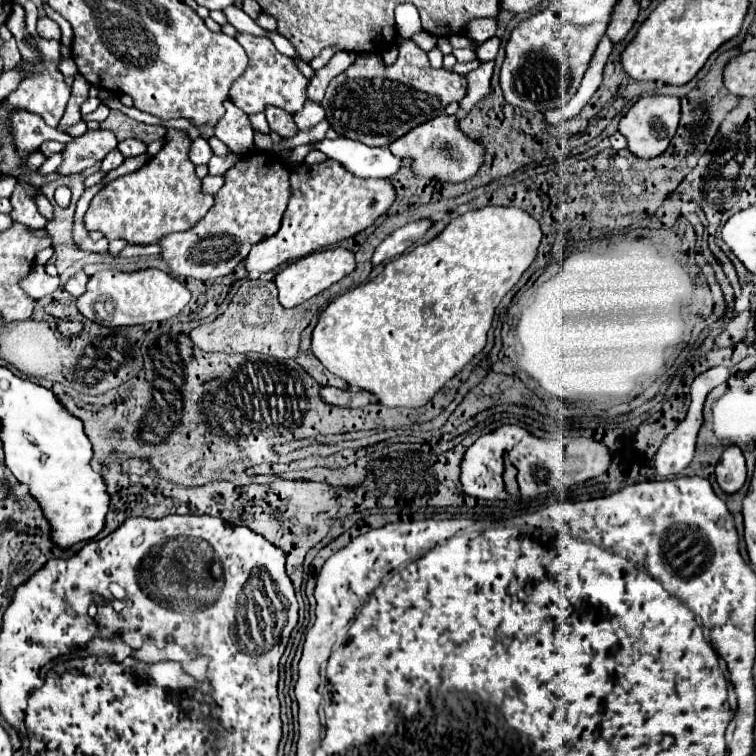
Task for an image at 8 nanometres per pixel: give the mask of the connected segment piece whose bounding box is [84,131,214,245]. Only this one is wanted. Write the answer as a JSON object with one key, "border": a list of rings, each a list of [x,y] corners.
{"border":[[[168,131],[166,133],[168,143],[164,149],[154,155],[146,165],[142,165],[138,171],[118,177],[110,181],[90,203],[90,209],[84,217],[86,229],[98,229],[104,233],[106,239],[124,239],[130,245],[150,245],[162,239],[162,235],[170,235],[176,231],[188,231],[192,229],[200,217],[208,213],[208,209],[214,205],[214,195],[202,193],[202,179],[194,175],[194,165],[188,161],[188,149],[190,139],[182,131]]]}

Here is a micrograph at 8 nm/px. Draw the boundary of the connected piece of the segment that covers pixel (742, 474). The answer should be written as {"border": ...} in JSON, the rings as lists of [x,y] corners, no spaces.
{"border":[[[738,445],[726,447],[720,463],[716,465],[716,479],[722,491],[736,493],[746,481],[746,463]]]}

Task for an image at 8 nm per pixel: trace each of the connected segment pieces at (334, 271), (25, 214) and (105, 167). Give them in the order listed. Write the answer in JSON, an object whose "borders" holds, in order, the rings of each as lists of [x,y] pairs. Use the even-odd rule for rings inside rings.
{"borders":[[[[342,247],[310,253],[310,255],[302,257],[300,261],[294,261],[294,263],[290,263],[278,271],[278,275],[274,279],[274,283],[278,287],[278,301],[282,307],[296,307],[296,305],[308,301],[310,297],[318,295],[320,291],[328,289],[336,281],[340,281],[344,275],[352,273],[354,267],[356,267],[354,253],[348,249],[342,249]]],[[[18,181],[14,191],[12,191],[12,221],[18,221],[18,223],[24,223],[26,227],[30,229],[44,229],[46,227],[46,219],[38,213],[38,207],[36,207],[36,189],[30,185],[30,183],[24,183],[24,181]]],[[[112,149],[112,151],[110,151],[110,155],[106,155],[106,157],[104,157],[104,161],[102,161],[102,171],[112,171],[112,169],[120,167],[122,163],[124,163],[122,153],[120,153],[118,149]]]]}

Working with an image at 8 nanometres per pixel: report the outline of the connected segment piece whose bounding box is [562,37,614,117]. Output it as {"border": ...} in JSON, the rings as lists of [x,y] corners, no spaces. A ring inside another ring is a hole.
{"border":[[[608,37],[600,41],[600,45],[598,45],[598,49],[596,49],[596,53],[592,57],[592,63],[590,63],[590,67],[588,67],[584,79],[582,79],[582,85],[580,85],[578,93],[570,99],[570,103],[566,107],[562,107],[562,109],[572,109],[572,117],[576,117],[584,109],[584,105],[590,101],[590,97],[600,87],[600,83],[602,83],[602,69],[606,65],[606,59],[608,59],[612,47],[614,45],[612,45],[612,41]]]}

